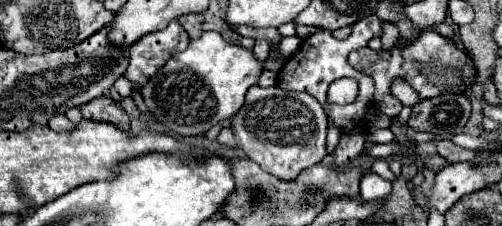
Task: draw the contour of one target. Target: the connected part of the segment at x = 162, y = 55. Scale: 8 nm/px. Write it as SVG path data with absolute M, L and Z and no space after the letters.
M171 21L169 27L149 33L131 45L131 63L127 65L125 77L133 83L135 91L141 91L141 87L167 63L167 59L187 49L187 45L189 35L177 21Z

